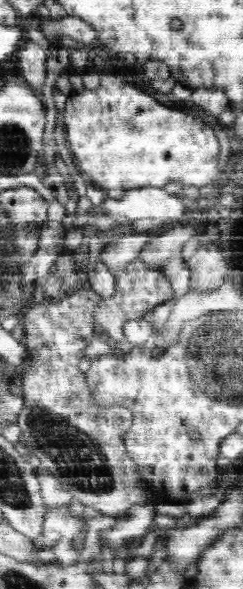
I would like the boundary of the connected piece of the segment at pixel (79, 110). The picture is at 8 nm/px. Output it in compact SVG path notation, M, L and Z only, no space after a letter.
M103 75L99 87L92 91L73 93L64 107L64 129L75 166L83 177L88 177L100 189L140 189L159 187L179 190L184 185L201 188L212 183L218 175L218 137L202 119L182 112L169 103L158 103L145 91L124 85L121 77Z

